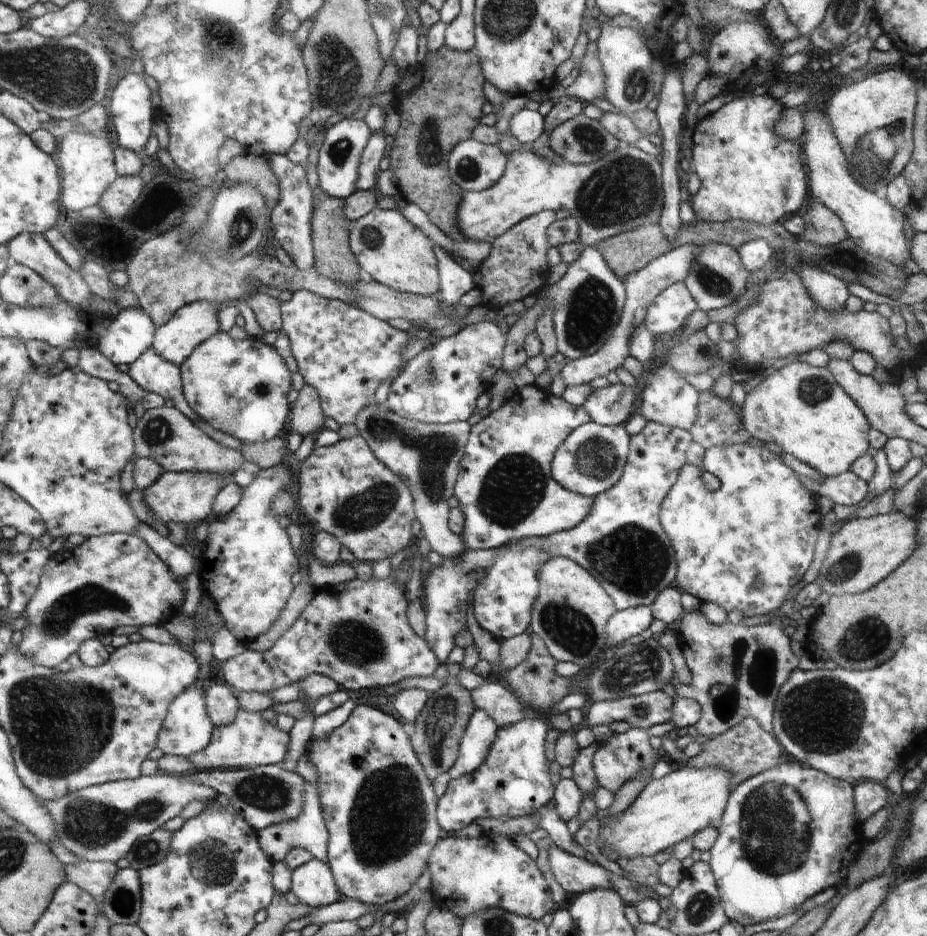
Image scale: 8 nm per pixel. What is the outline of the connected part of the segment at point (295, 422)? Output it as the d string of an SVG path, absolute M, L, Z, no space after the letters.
M305 383L292 406L291 432L303 437L319 432L324 428L325 419L316 388Z

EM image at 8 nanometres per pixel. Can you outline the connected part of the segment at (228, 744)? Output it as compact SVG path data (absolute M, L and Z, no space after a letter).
M240 708L238 718L232 724L216 727L213 740L202 752L186 757L193 771L218 769L243 769L255 766L280 765L288 754L290 733L262 720L261 712Z

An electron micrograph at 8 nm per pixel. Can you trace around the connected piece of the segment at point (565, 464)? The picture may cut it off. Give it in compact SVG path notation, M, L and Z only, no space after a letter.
M594 421L575 429L556 450L551 462L552 478L572 492L594 498L618 484L630 456L631 436L624 425L602 426Z

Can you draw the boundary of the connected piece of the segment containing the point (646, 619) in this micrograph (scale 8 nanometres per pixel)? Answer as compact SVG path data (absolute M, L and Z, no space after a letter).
M649 606L618 610L607 626L606 646L620 646L622 642L644 632L654 622Z

